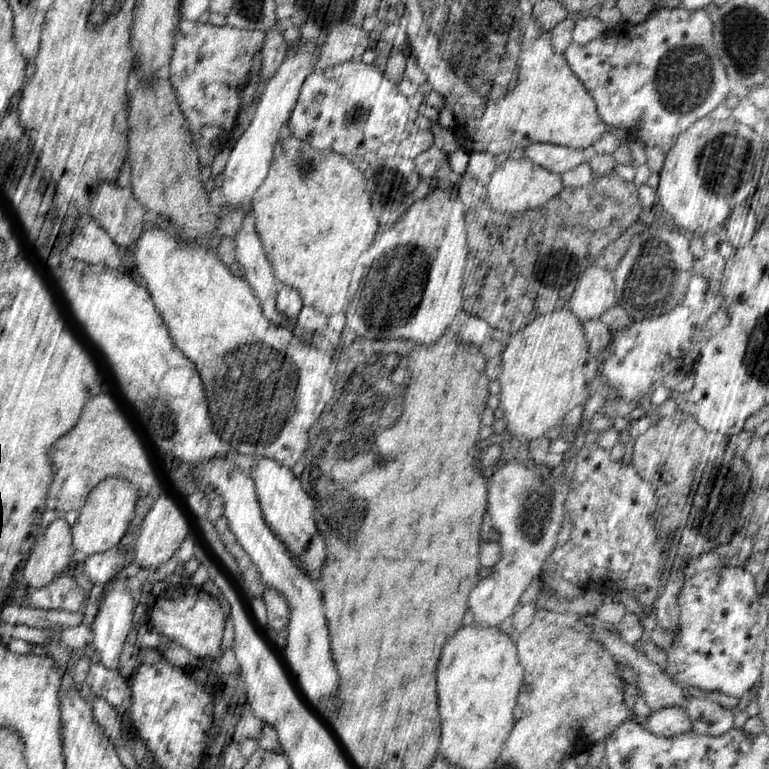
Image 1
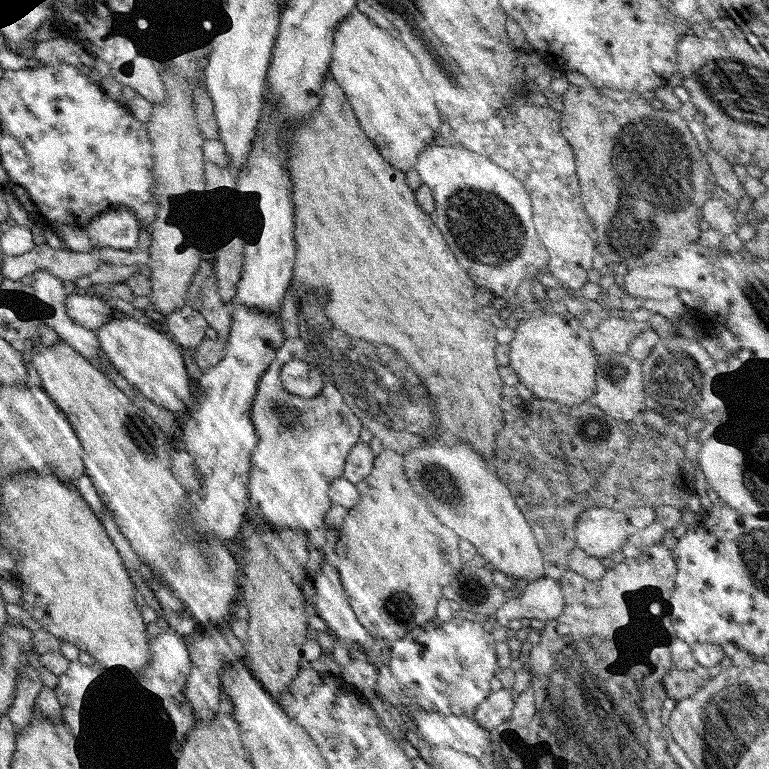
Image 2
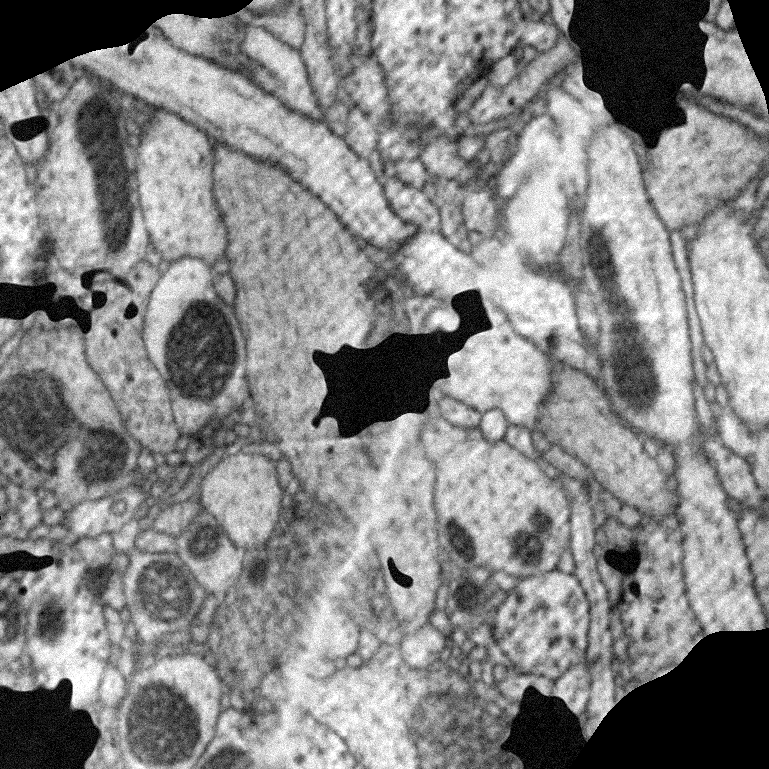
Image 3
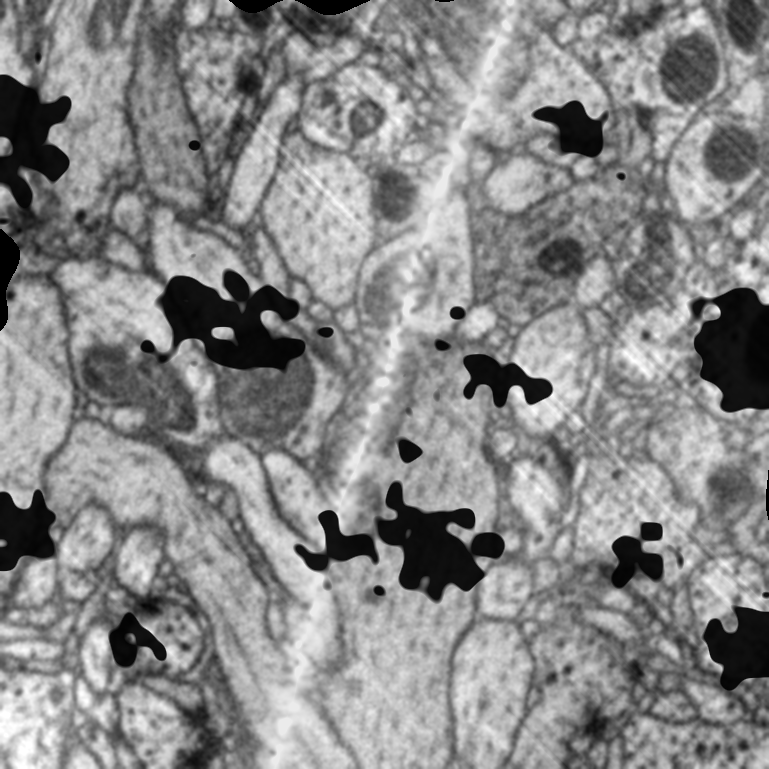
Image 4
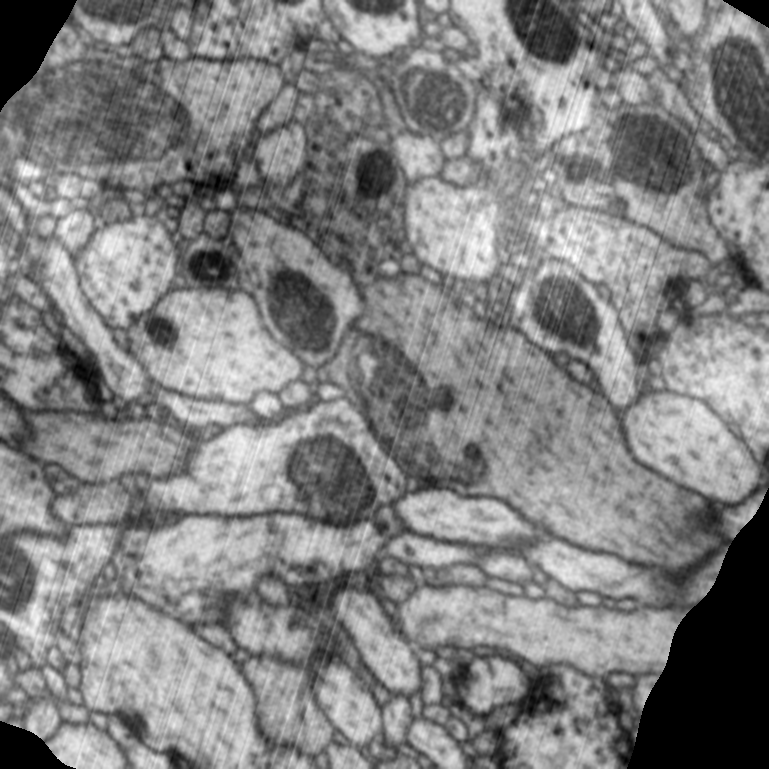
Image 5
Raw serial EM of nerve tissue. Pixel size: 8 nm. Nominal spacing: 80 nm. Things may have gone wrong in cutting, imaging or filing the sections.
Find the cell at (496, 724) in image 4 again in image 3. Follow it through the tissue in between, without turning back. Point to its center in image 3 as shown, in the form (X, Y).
(174, 167)

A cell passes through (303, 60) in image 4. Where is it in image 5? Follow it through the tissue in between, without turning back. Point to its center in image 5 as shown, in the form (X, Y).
(74, 230)

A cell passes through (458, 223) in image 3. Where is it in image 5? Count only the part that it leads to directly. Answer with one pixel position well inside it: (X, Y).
(469, 575)

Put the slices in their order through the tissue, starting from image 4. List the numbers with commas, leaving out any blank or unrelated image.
4, 1, 5, 2, 3

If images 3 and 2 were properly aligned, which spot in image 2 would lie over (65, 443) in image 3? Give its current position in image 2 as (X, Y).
(645, 202)

